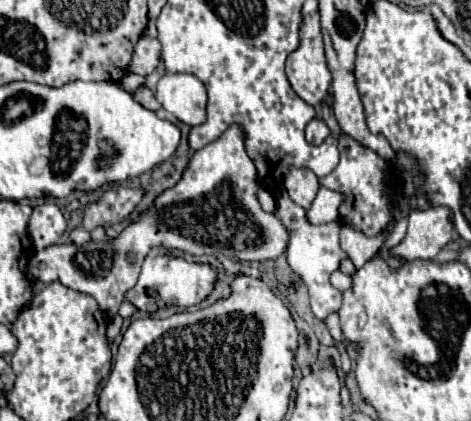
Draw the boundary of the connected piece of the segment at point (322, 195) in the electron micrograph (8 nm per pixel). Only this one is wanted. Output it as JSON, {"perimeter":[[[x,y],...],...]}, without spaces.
{"perimeter":[[[321,188],[321,192],[317,194],[317,200],[313,202],[311,210],[307,212],[307,220],[311,224],[327,224],[333,222],[337,218],[337,208],[343,200],[343,194],[337,194],[333,190]]]}

